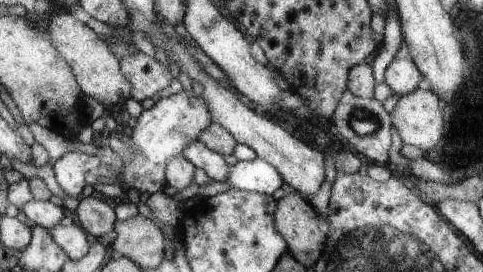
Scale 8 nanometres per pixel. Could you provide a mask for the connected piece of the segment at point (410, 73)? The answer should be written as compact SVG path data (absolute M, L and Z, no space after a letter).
M395 57L387 67L384 82L400 97L416 90L421 82L421 75L413 60L409 58L401 60L401 57Z

